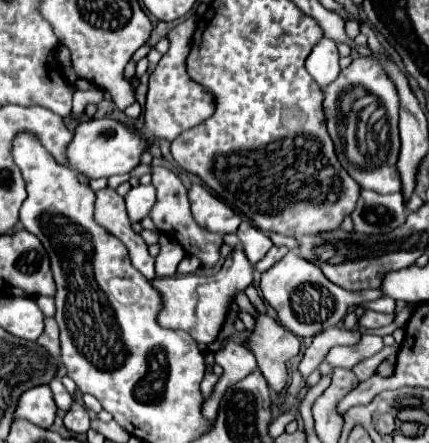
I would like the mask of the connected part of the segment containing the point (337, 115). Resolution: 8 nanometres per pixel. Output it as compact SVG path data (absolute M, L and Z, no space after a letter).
M356 58L348 68L340 72L340 76L324 90L324 114L330 138L336 146L336 154L344 170L360 184L360 188L376 190L378 194L400 192L400 174L396 170L398 154L400 154L400 138L398 138L398 96L396 88L382 70L382 66L370 58Z

